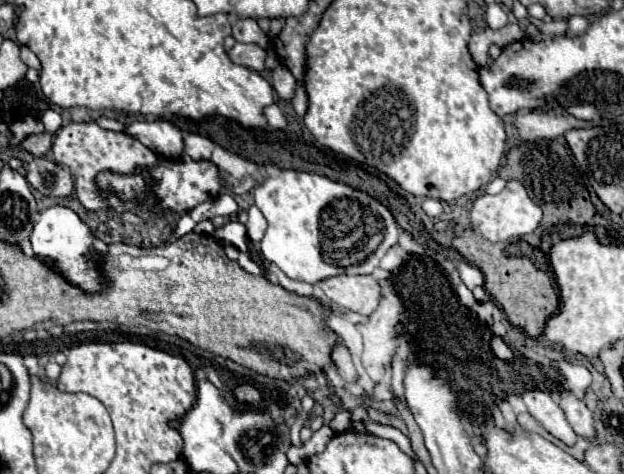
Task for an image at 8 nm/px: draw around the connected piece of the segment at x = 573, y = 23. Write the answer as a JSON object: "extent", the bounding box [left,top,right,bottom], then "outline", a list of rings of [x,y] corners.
{"extent":[567,17,589,37],"outline":[[[571,17],[569,19],[569,29],[567,29],[569,37],[575,37],[577,33],[583,33],[587,29],[587,25],[589,25],[587,17]]]}

